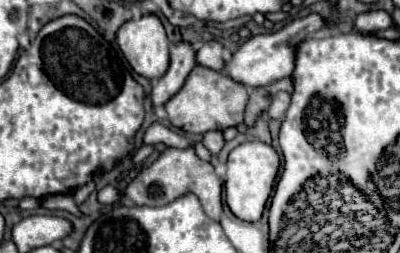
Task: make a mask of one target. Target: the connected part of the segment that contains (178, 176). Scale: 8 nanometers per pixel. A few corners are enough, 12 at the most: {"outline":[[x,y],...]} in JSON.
{"outline":[[168,148],[128,184],[138,206],[192,192],[212,220],[222,182],[194,148]]}

